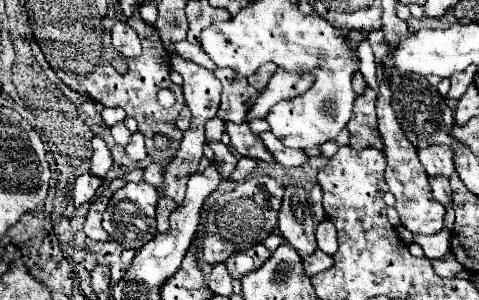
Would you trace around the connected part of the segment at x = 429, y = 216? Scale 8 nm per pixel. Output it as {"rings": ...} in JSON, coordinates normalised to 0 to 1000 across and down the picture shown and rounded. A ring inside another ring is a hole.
{"rings":[[[789,233],[789,273],[793,273],[793,320],[785,340],[785,380],[789,380],[789,440],[802,467],[802,520],[806,520],[806,580],[802,600],[814,627],[814,640],[827,660],[827,707],[835,720],[835,747],[856,767],[860,780],[910,780],[927,760],[927,687],[914,680],[902,653],[898,653],[898,613],[894,613],[894,587],[889,567],[881,560],[873,520],[868,520],[868,493],[856,480],[856,467],[843,453],[827,380],[814,353],[814,293],[806,293],[806,280],[797,280],[797,233]]]}

